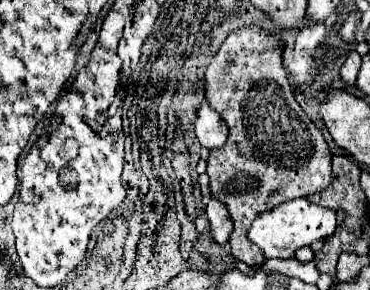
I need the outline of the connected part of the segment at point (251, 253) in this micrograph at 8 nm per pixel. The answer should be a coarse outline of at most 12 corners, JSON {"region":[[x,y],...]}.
{"region":[[226,37],[206,99],[210,151],[234,259],[266,261],[254,219],[330,185],[332,155],[294,99],[284,41]]}

